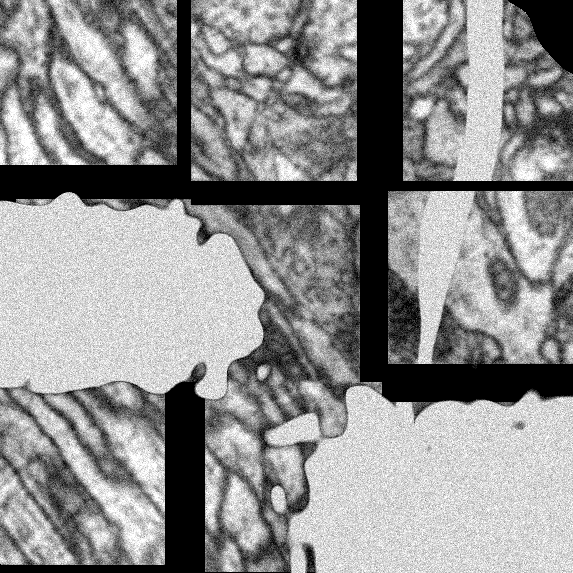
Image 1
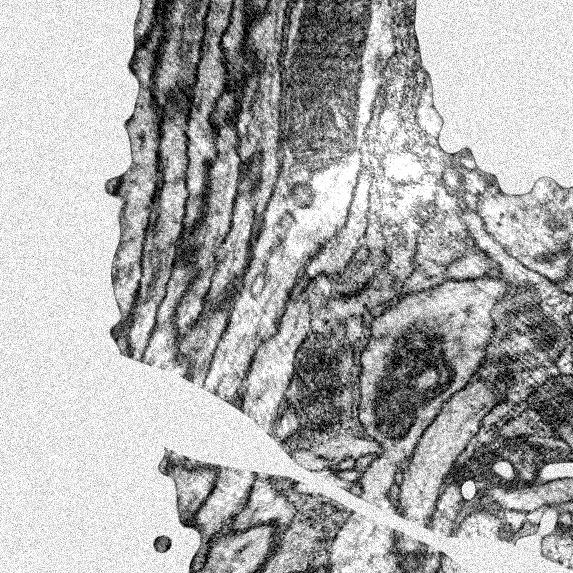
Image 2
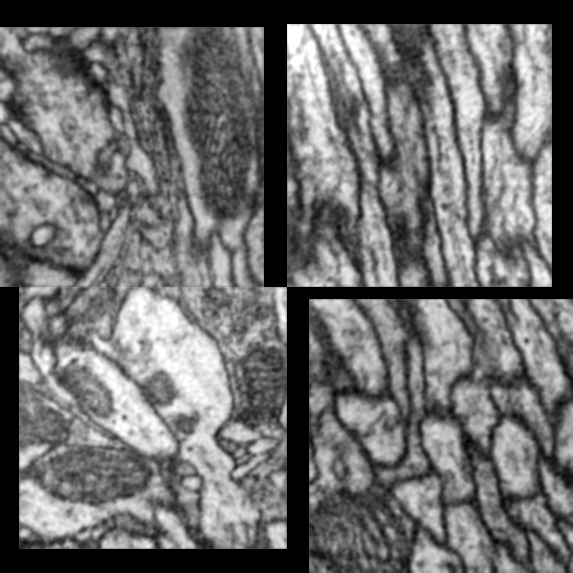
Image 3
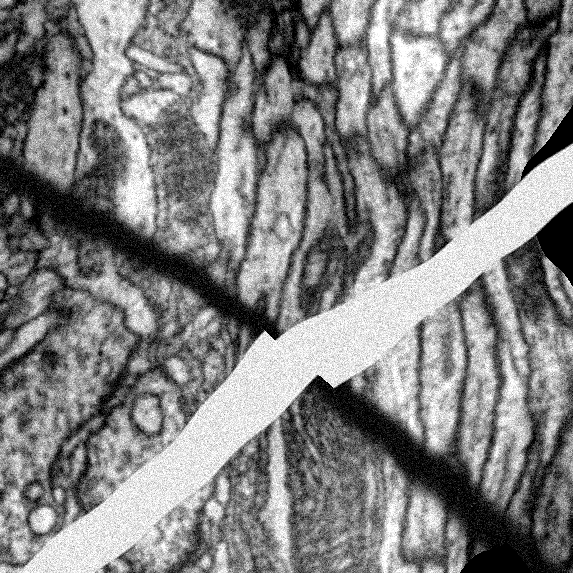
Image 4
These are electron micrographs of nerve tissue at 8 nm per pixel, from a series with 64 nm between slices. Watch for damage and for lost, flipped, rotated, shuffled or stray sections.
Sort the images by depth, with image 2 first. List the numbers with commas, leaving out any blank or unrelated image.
2, 4, 3, 1

